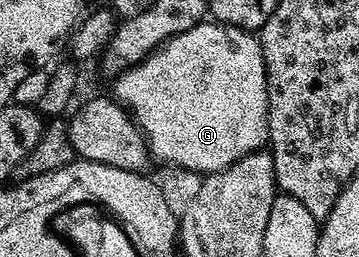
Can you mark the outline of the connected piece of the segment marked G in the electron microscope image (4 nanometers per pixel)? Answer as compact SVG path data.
M204 22L193 26L193 30L185 30L185 34L177 34L172 40L166 40L160 48L148 54L140 64L118 73L114 77L114 99L118 100L128 112L132 120L143 132L147 140L147 148L156 161L163 164L180 164L187 172L199 172L198 174L210 174L225 170L233 162L251 152L258 152L268 143L267 139L267 71L263 61L263 51L259 45L259 37L254 31L246 28L238 28L232 24L220 24L218 22Z

